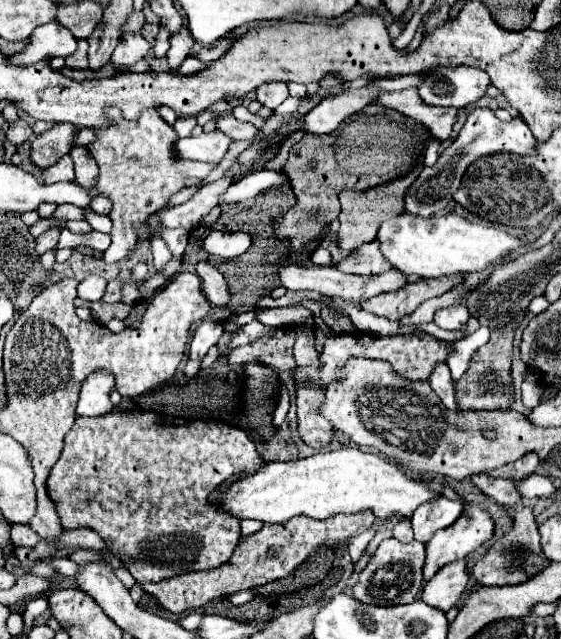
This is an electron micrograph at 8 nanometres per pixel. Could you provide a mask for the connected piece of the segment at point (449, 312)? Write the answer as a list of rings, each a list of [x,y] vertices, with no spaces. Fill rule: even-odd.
[[[456,305],[456,307],[446,307],[436,311],[434,315],[434,323],[446,331],[460,331],[466,333],[466,323],[470,319],[470,313],[466,309],[466,305]]]

